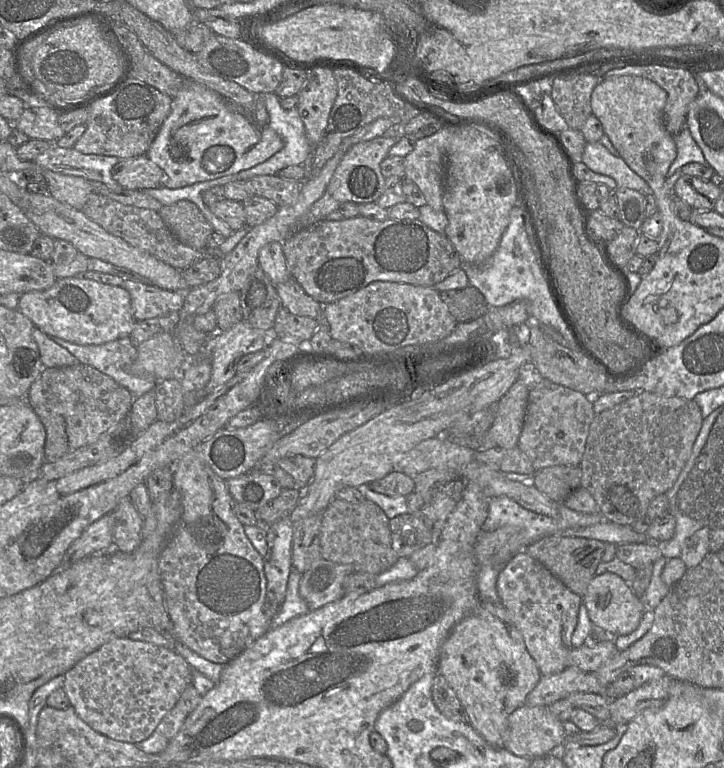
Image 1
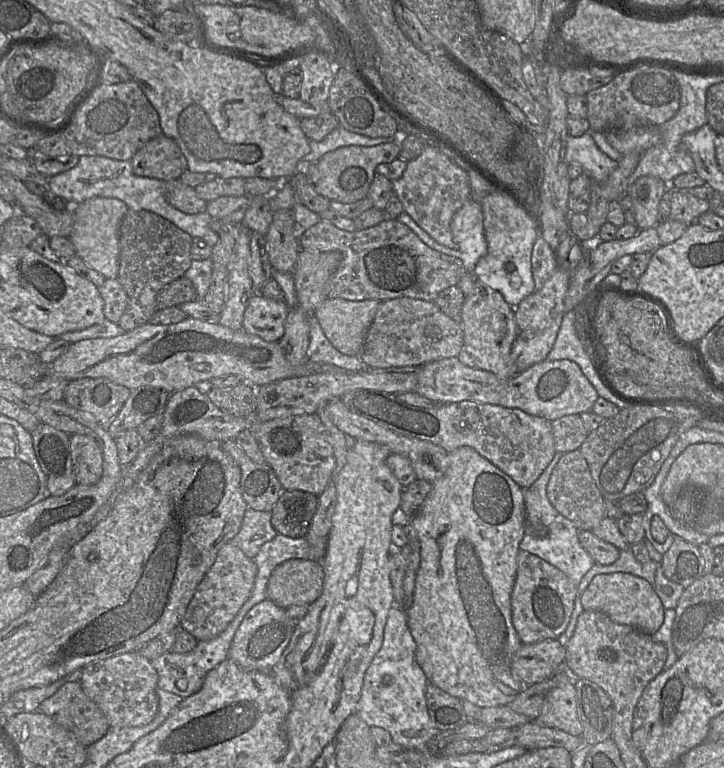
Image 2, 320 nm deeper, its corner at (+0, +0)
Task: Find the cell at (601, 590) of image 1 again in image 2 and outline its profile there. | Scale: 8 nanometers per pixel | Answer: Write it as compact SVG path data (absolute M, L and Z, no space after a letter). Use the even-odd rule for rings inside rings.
M630 573L596 575L580 595L580 601L584 610L604 612L612 621L632 626L650 635L658 631L664 620L665 608L652 585Z

